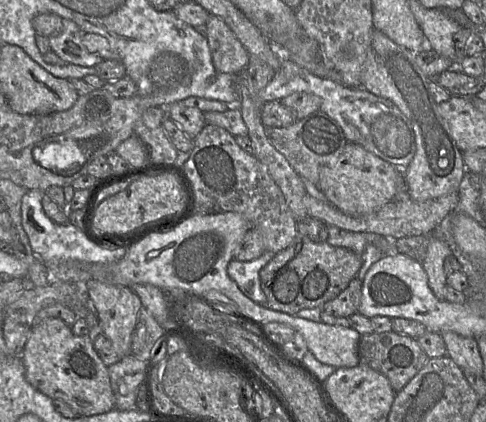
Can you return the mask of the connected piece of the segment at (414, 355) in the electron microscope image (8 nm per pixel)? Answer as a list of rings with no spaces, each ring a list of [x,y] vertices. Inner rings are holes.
[[[394,331],[361,335],[358,345],[359,364],[383,374],[393,390],[399,392],[426,364],[429,357],[417,339]]]

